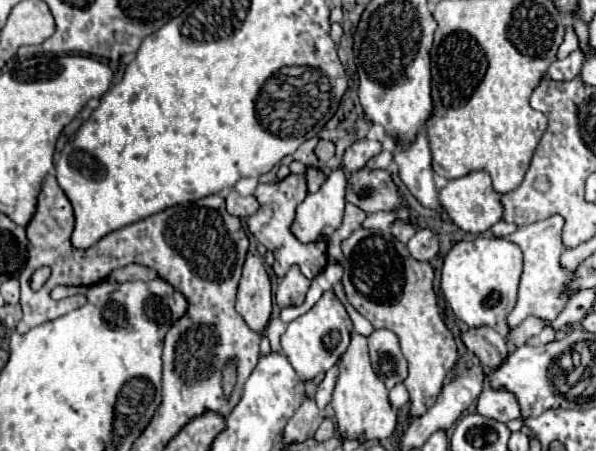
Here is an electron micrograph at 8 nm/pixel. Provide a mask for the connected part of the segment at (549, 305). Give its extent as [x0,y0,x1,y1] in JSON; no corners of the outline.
[506,216,574,328]

